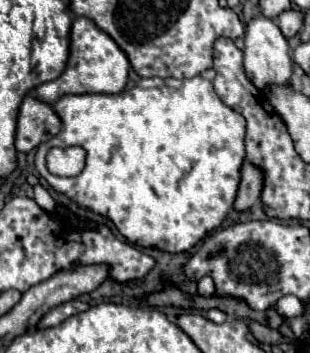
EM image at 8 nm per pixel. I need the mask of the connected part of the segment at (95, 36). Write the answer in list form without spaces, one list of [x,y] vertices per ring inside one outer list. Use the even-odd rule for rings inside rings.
[[[77,16],[71,26],[71,56],[65,72],[51,82],[45,82],[35,88],[35,96],[47,104],[57,102],[65,94],[119,94],[129,78],[129,58],[115,44],[115,40],[97,28],[97,24],[89,18]]]

